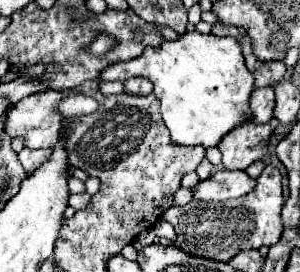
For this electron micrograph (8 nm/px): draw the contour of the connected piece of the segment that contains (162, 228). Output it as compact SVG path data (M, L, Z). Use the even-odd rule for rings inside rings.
M157 221L157 225L155 225L155 235L159 238L169 239L171 241L175 241L177 236L173 226L167 221Z

